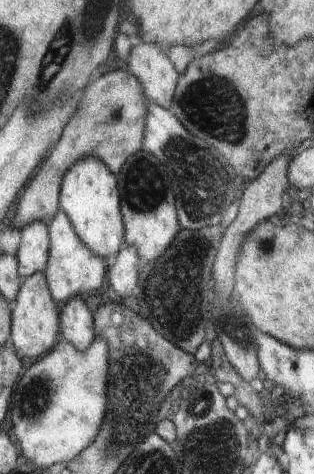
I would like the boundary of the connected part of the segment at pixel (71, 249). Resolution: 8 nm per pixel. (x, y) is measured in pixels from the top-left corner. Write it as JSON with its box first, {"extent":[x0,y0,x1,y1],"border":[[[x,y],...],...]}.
{"extent":[44,211,113,304],"border":[[[64,211],[55,214],[54,220],[48,222],[50,227],[50,260],[47,262],[47,268],[44,274],[47,277],[48,286],[51,289],[51,295],[56,302],[65,304],[72,298],[92,299],[100,290],[104,290],[104,282],[108,282],[108,271],[112,266],[113,258],[104,258],[93,253],[79,237],[76,228],[71,219]]]}

